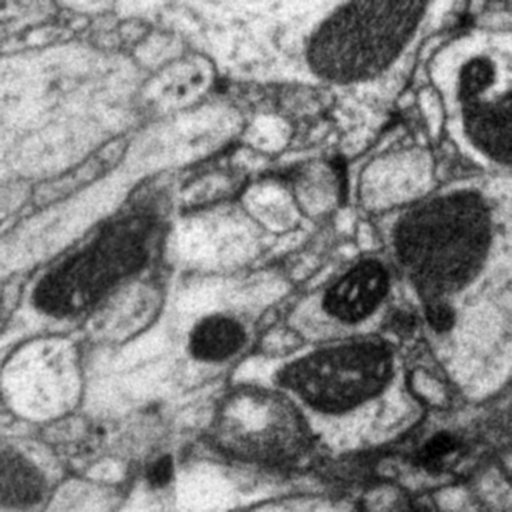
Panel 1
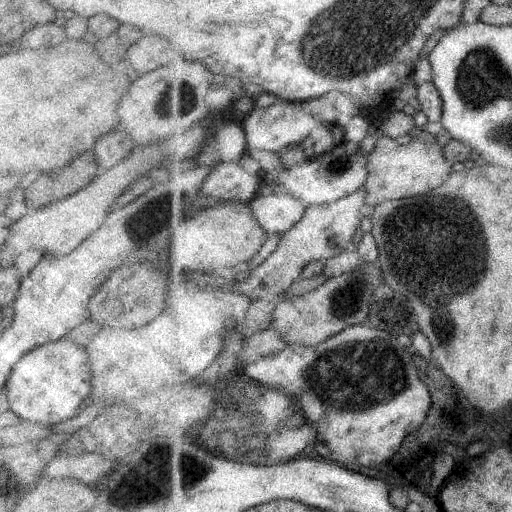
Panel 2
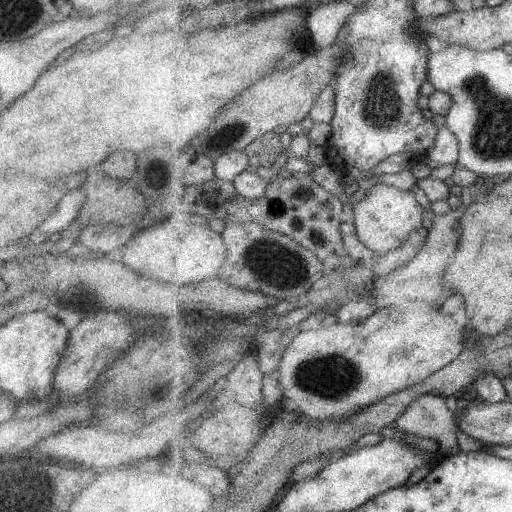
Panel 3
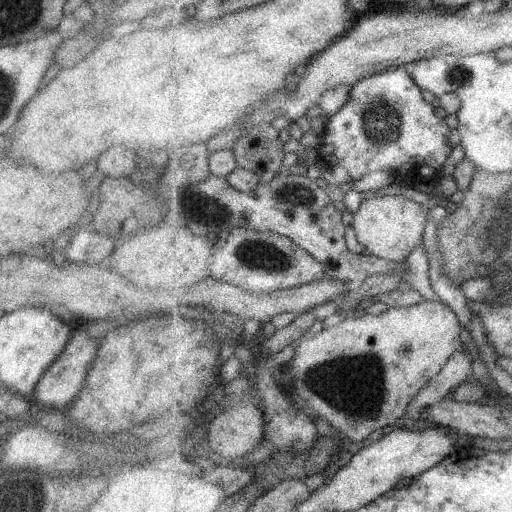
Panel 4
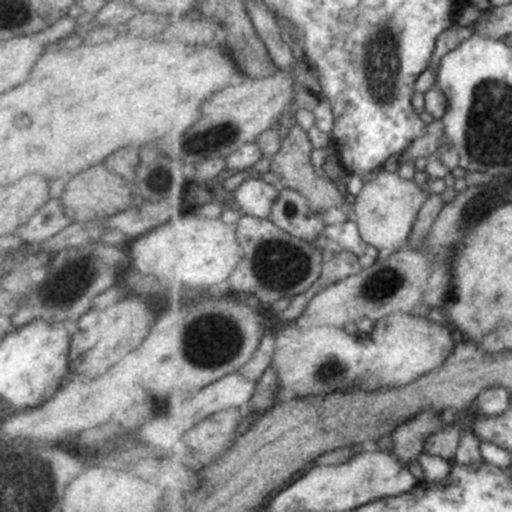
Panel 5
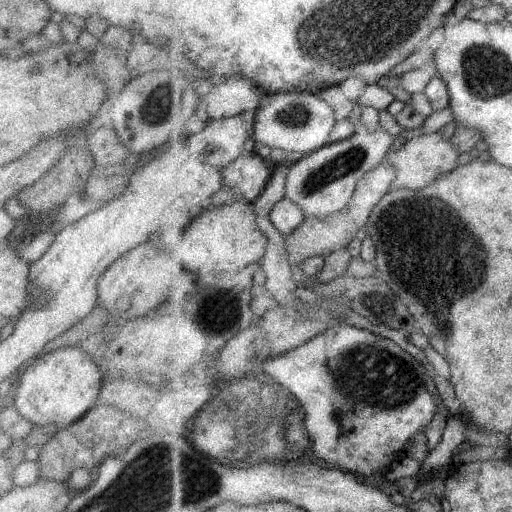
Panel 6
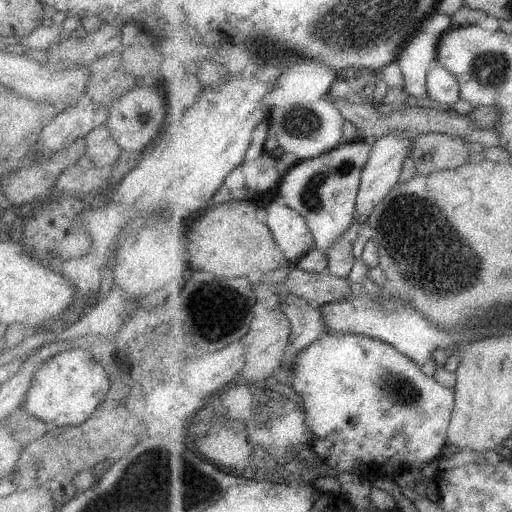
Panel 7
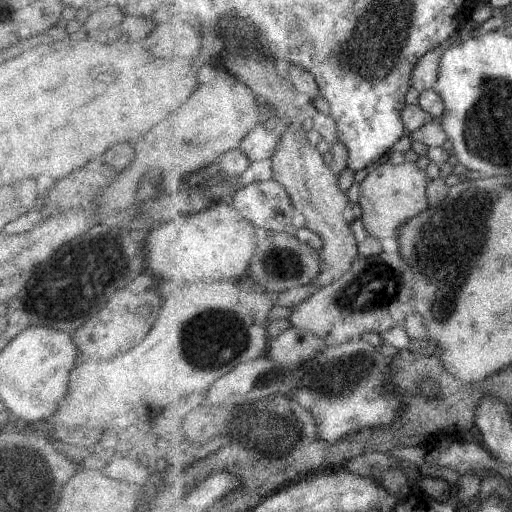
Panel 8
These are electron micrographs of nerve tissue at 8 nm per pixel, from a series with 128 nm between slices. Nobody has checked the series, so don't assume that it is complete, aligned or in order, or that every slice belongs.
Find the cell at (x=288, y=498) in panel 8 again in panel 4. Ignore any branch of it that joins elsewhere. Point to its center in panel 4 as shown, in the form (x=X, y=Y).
(x=373, y=472)

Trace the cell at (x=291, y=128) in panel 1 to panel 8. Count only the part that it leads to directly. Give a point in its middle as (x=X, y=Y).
(x=261, y=145)

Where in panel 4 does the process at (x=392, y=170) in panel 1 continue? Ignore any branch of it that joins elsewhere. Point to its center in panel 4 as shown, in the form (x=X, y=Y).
(x=391, y=227)

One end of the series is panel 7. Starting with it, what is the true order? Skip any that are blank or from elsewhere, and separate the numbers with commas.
7, 6, 2, 1, 8, 5, 3, 4

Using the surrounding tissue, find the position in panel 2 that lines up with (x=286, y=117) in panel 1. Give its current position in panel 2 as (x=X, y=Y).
(x=286, y=117)

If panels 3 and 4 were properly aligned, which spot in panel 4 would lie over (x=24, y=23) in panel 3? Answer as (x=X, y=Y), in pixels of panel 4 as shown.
(x=24, y=23)

